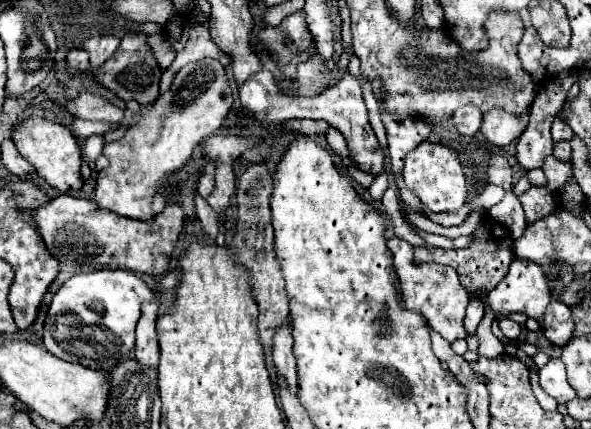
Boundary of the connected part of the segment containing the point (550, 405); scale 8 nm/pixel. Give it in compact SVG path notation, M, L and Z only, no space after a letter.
M530 370L530 383L532 383L533 393L536 395L538 403L542 405L542 409L546 409L546 411L556 411L558 401L556 401L554 397L548 397L548 395L542 391L542 387L540 387L539 384L538 371Z

